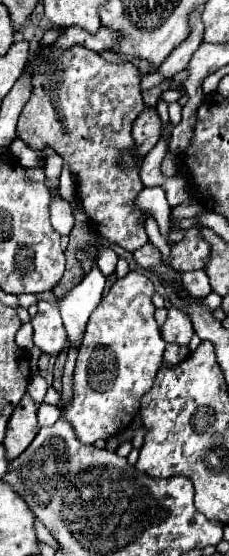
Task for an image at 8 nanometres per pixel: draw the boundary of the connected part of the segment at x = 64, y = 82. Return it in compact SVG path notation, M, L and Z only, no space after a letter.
M74 46L66 52L52 50L42 56L42 60L30 62L34 76L34 92L18 118L18 136L32 148L44 152L46 146L52 146L64 162L70 166L70 172L76 178L76 190L82 200L84 212L88 214L92 226L96 226L98 234L102 234L112 244L118 244L130 252L138 250L142 242L148 240L146 230L142 226L142 214L134 206L134 198L140 190L144 190L140 182L140 162L134 168L124 168L120 162L120 154L124 150L132 152L132 122L144 110L142 90L140 90L140 72L134 64L110 64L100 54L86 50L84 46Z

